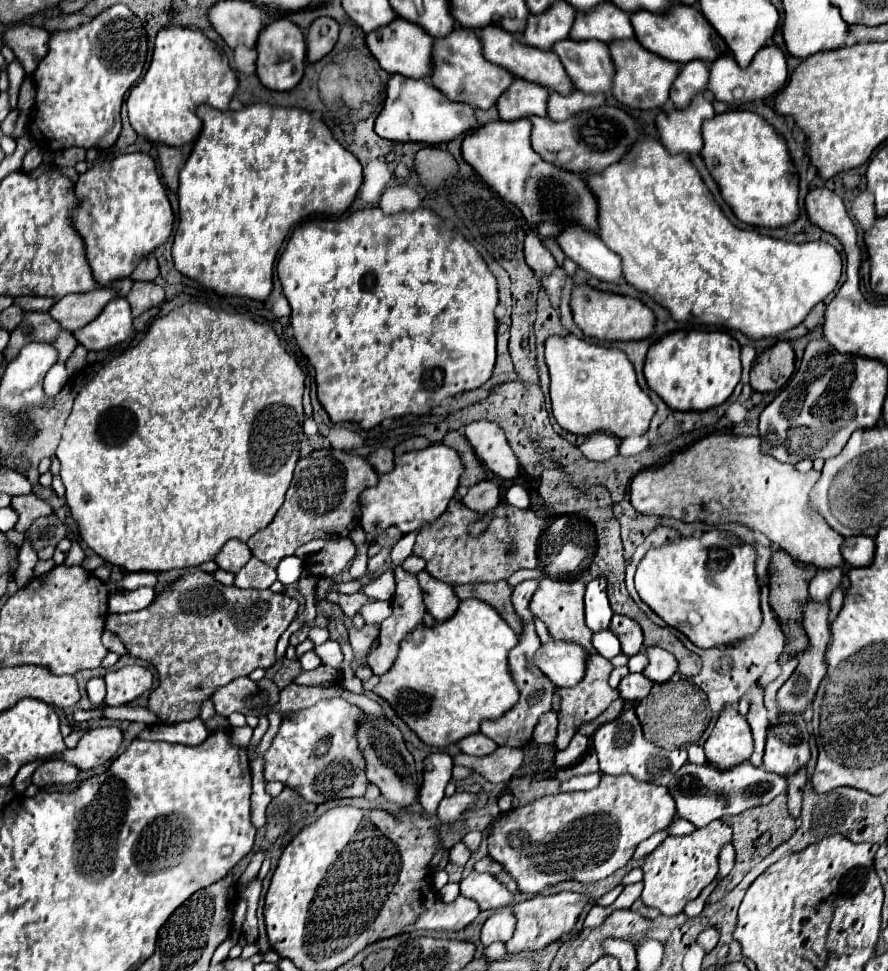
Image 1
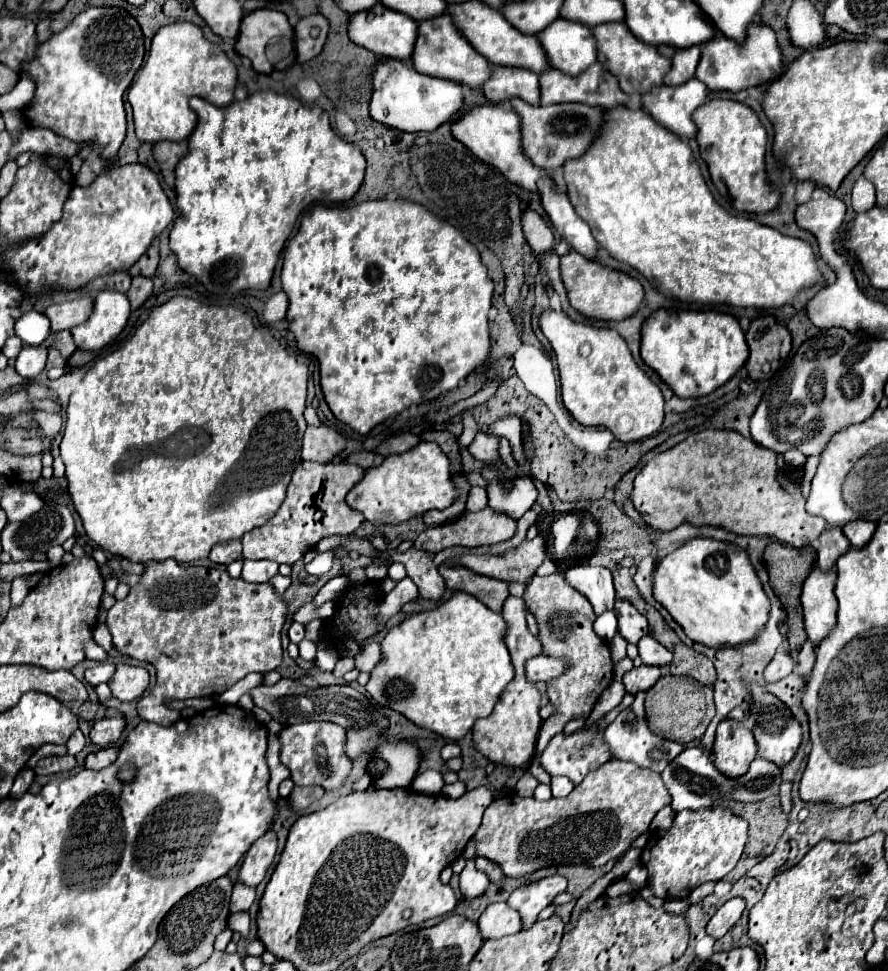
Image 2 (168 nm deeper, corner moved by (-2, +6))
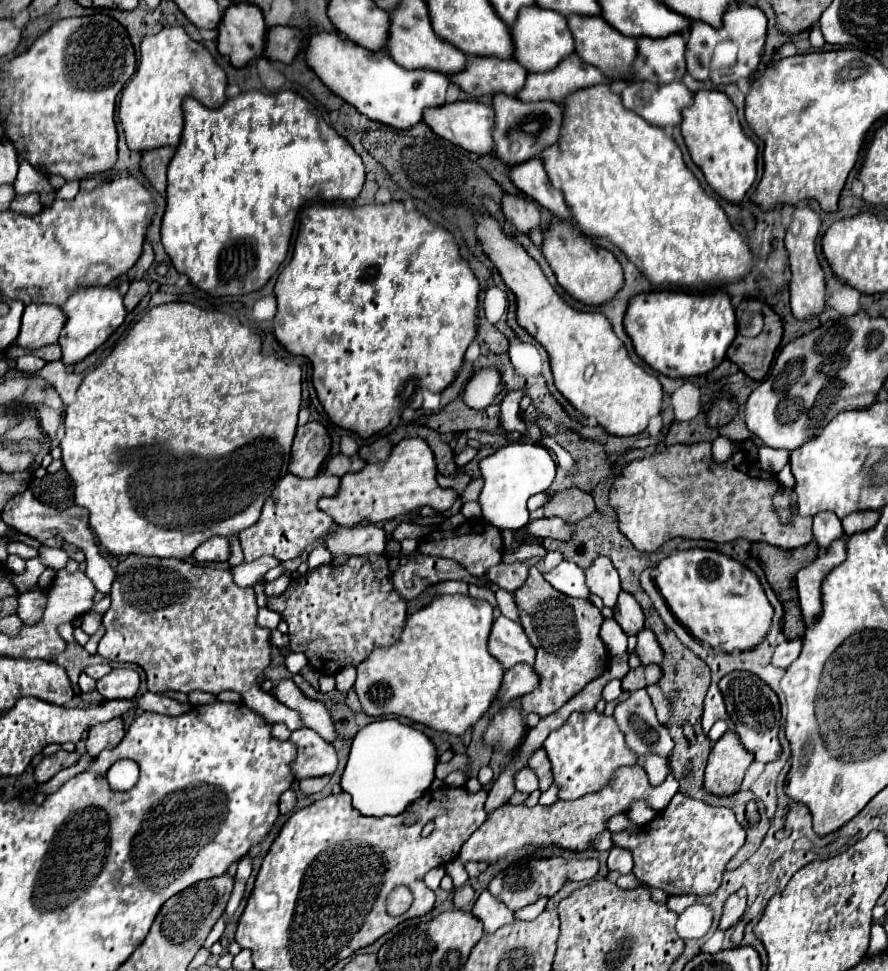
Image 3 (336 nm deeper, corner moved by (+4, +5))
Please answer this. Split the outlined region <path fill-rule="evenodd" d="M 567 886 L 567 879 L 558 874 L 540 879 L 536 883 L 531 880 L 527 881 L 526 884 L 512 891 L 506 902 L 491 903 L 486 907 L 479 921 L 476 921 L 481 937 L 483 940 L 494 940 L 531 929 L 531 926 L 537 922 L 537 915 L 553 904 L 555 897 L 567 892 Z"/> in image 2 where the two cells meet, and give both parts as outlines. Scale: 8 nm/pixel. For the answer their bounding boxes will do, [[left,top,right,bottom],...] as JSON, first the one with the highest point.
[[506,874,568,930],[476,902,522,940]]

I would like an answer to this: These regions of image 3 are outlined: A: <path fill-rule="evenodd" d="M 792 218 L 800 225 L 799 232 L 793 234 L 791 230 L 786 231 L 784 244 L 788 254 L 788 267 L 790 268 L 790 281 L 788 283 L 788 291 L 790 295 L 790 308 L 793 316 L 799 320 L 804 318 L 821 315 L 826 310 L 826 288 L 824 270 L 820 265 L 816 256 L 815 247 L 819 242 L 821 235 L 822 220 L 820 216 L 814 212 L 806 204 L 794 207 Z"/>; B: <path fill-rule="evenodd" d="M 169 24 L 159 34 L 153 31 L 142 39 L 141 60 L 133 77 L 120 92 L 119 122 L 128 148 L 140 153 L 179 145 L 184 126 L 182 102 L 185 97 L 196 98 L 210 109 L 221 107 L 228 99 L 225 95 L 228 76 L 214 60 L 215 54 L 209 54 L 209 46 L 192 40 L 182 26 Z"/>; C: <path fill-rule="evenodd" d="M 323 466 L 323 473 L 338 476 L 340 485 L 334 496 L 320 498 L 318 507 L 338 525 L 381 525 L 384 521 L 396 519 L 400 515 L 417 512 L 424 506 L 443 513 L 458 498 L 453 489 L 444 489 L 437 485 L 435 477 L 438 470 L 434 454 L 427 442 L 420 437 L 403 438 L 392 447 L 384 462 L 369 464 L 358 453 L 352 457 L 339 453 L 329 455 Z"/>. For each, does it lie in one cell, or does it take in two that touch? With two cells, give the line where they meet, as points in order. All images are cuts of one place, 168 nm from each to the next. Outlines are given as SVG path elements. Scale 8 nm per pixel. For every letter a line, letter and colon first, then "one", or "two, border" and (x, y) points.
A: one
B: one
C: two, border (366, 463), (358, 471), (345, 473), (340, 478)

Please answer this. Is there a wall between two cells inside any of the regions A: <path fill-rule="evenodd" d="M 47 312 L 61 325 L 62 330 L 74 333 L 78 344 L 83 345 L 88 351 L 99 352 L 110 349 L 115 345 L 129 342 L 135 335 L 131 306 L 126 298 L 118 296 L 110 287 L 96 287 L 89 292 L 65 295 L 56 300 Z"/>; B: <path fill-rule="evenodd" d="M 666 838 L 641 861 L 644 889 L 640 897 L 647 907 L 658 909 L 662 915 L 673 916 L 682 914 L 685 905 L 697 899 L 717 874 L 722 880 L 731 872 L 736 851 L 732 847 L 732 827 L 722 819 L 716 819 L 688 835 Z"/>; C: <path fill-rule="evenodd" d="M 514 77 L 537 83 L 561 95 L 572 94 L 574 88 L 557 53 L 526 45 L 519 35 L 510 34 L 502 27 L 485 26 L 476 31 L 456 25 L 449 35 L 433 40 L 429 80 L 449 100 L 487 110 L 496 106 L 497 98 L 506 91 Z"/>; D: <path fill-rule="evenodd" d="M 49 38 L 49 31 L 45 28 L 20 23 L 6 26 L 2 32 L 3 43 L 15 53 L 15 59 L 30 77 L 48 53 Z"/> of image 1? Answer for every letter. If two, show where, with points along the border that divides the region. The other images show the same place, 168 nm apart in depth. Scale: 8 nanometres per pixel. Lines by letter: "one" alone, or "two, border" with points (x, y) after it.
A: two, border (118, 296), (113, 298), (88, 323), (73, 332)
B: two, border (731, 843), (725, 844), (719, 852), (718, 873)
C: two, border (477, 31), (482, 54), (488, 60), (498, 66), (502, 66), (514, 76)
D: one

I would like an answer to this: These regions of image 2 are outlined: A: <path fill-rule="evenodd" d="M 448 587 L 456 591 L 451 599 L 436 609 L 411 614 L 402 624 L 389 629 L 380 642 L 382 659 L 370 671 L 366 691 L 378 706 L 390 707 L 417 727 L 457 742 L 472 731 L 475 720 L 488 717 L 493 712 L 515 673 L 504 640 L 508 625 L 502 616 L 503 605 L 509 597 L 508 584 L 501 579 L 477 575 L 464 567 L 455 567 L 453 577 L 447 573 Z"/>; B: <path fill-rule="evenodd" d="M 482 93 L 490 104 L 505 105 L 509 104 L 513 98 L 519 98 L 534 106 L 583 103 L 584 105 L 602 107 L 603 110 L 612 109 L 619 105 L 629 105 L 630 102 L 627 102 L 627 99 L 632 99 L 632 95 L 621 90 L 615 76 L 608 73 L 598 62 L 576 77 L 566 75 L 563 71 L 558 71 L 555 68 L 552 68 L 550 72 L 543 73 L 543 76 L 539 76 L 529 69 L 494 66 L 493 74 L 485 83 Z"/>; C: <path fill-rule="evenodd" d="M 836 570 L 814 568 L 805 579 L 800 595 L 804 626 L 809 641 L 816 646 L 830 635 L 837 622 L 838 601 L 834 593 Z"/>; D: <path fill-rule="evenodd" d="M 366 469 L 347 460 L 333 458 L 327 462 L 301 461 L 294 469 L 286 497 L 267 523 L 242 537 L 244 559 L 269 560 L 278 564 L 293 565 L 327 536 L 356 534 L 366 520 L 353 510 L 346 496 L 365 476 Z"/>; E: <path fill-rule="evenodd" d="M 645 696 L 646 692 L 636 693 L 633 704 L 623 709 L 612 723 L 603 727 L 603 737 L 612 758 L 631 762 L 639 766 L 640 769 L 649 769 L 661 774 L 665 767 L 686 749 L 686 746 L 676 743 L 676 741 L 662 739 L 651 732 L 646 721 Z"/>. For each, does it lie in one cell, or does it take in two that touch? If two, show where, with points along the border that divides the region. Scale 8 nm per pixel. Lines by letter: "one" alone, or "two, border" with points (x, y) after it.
A: two, border (456, 591), (463, 590), (469, 592), (492, 610), (501, 614)
B: two, border (539, 76), (540, 91), (540, 105)
C: one
D: one
E: one

